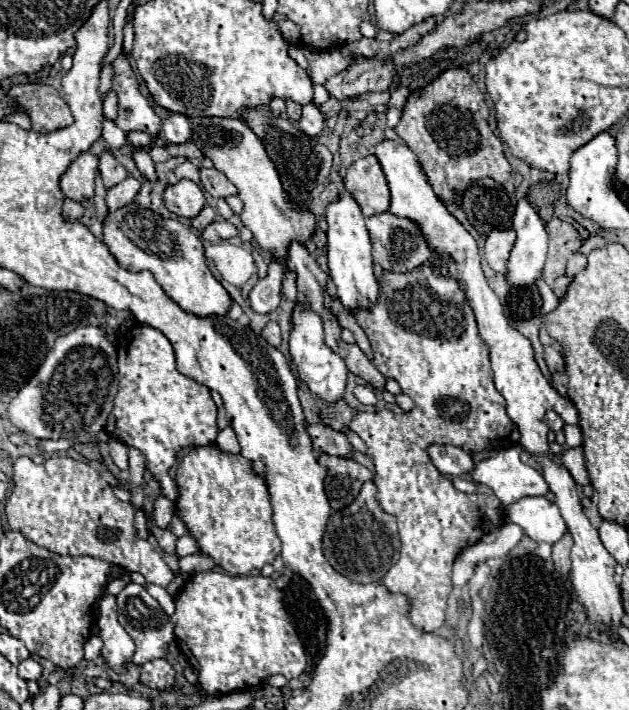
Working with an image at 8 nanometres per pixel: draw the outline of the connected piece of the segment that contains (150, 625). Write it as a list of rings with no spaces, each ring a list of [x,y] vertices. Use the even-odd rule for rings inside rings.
[[[128,583],[116,595],[116,605],[118,605],[118,621],[122,623],[122,627],[126,629],[126,633],[136,643],[134,663],[136,665],[144,665],[146,661],[168,657],[168,647],[174,641],[174,625],[172,625],[170,617],[162,611],[162,607],[158,605],[158,601],[152,599],[142,585]]]

